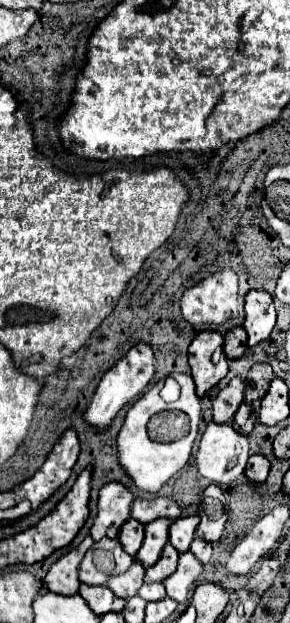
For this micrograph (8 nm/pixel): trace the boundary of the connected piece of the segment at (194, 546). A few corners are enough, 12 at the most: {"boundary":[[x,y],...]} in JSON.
{"boundary":[[194,538],[190,552],[200,564],[208,564],[212,544]]}

